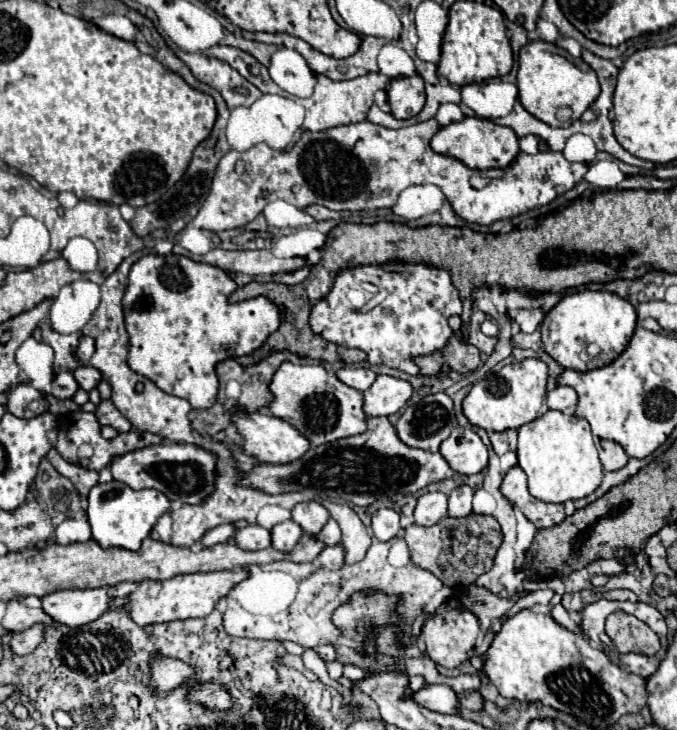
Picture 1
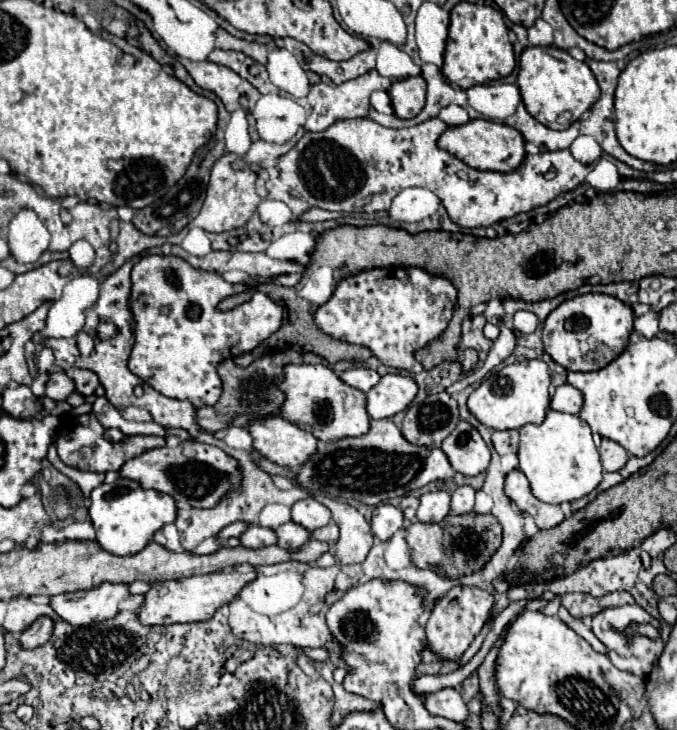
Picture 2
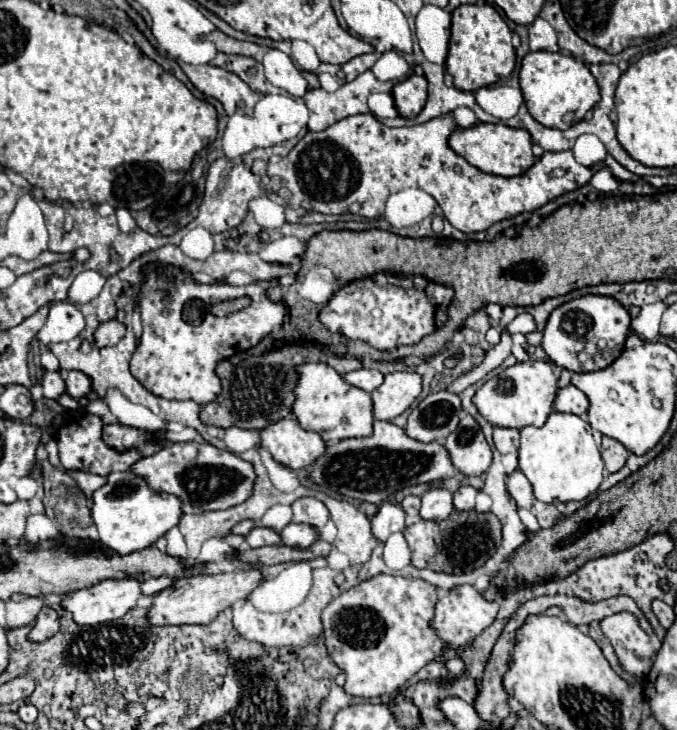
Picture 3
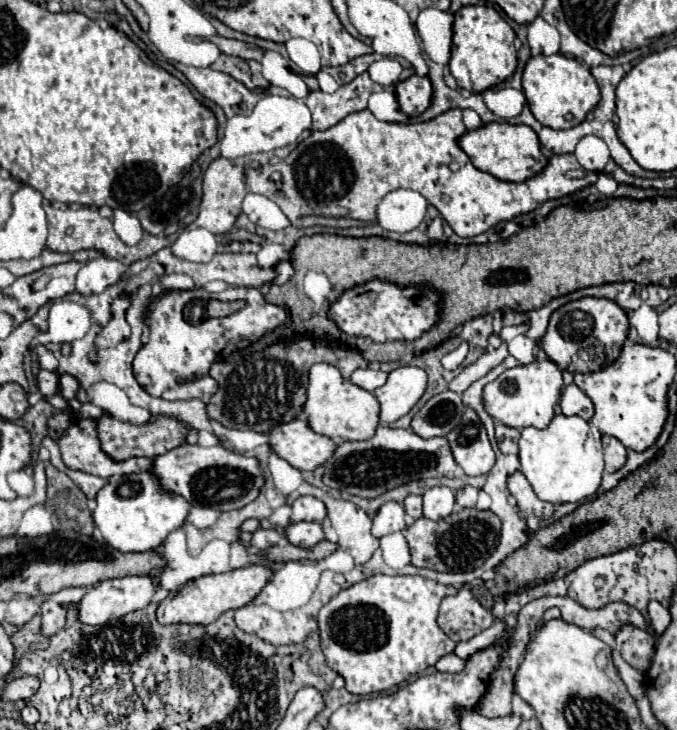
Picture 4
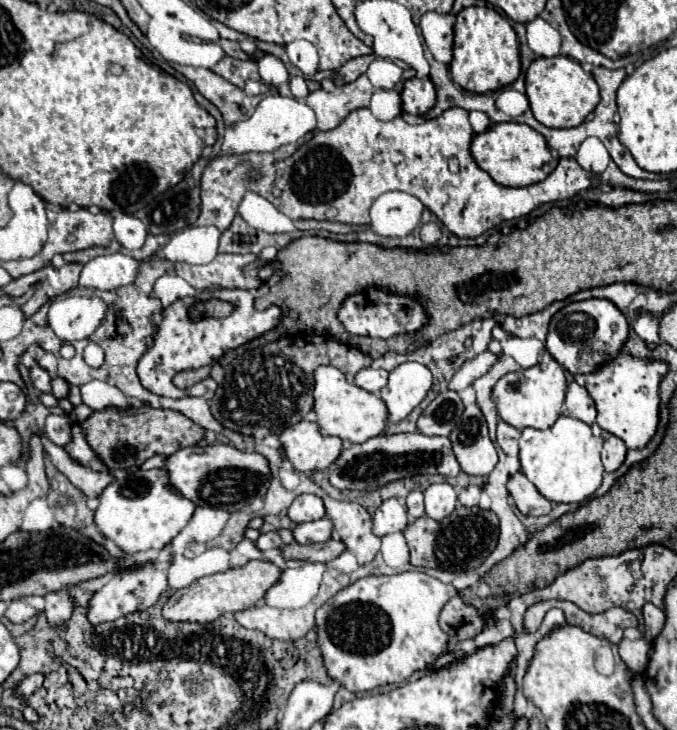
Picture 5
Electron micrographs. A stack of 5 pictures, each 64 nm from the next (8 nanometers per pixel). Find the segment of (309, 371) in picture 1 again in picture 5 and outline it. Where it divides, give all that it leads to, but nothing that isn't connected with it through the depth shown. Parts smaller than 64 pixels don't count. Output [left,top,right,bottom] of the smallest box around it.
[314,366,388,444]

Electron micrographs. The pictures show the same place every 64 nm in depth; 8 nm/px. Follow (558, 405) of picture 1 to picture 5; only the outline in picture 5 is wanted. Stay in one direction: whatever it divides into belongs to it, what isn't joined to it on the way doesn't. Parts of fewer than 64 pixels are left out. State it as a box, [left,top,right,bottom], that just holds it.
[564,382,596,426]

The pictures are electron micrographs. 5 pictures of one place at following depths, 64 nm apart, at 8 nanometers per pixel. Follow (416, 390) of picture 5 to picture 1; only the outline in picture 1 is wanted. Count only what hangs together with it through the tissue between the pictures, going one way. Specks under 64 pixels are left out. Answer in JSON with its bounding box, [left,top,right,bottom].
[364,376,414,416]

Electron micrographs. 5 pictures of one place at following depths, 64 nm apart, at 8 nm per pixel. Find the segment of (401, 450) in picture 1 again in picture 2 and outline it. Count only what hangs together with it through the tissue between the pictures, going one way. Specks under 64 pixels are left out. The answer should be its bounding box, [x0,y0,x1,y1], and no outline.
[298,420,454,506]

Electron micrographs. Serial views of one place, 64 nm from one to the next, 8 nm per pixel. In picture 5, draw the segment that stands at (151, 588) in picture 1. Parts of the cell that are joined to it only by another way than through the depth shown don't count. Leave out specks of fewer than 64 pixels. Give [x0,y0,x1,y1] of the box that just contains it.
[164,560,282,624]

